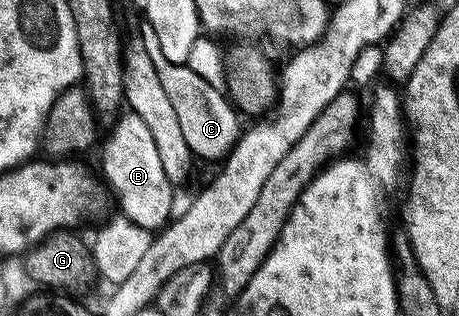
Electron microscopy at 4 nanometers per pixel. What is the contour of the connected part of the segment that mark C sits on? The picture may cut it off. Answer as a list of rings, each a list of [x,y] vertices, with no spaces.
[[[144,20],[139,23],[139,26],[138,37],[144,44],[145,52],[152,61],[156,76],[159,77],[168,100],[172,103],[172,108],[180,123],[180,130],[191,153],[197,159],[198,157],[206,160],[218,159],[218,161],[225,159],[241,138],[242,123],[240,124],[238,120],[240,119],[239,113],[219,87],[210,85],[188,65],[172,64],[170,60],[165,59],[156,32],[152,30],[152,24]]]

